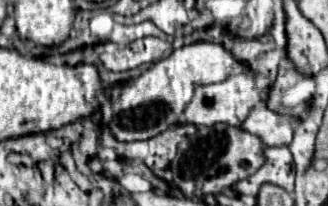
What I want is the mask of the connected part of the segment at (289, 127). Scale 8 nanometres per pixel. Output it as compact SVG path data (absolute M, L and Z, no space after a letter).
M260 102L250 110L240 128L258 136L264 146L288 146L294 134L294 118L276 114Z

